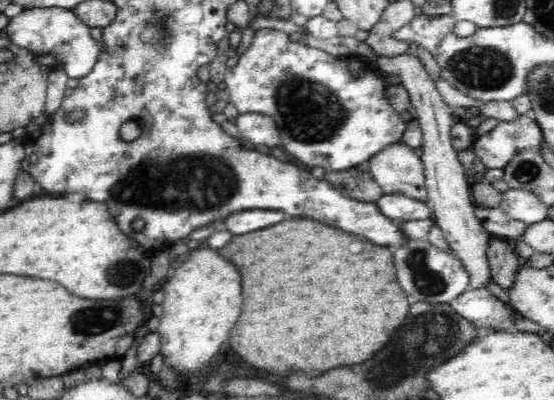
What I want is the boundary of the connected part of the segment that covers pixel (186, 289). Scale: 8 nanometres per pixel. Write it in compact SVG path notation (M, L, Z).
M203 243L203 249L191 249L189 259L171 271L171 275L163 285L162 290L164 291L164 300L157 310L160 318L157 329L161 340L159 353L163 354L165 363L175 368L178 373L180 371L195 373L197 369L209 365L211 359L215 359L221 343L225 343L229 337L229 331L237 323L237 315L241 313L241 303L243 303L239 269L231 261L223 259L217 251L205 249Z

